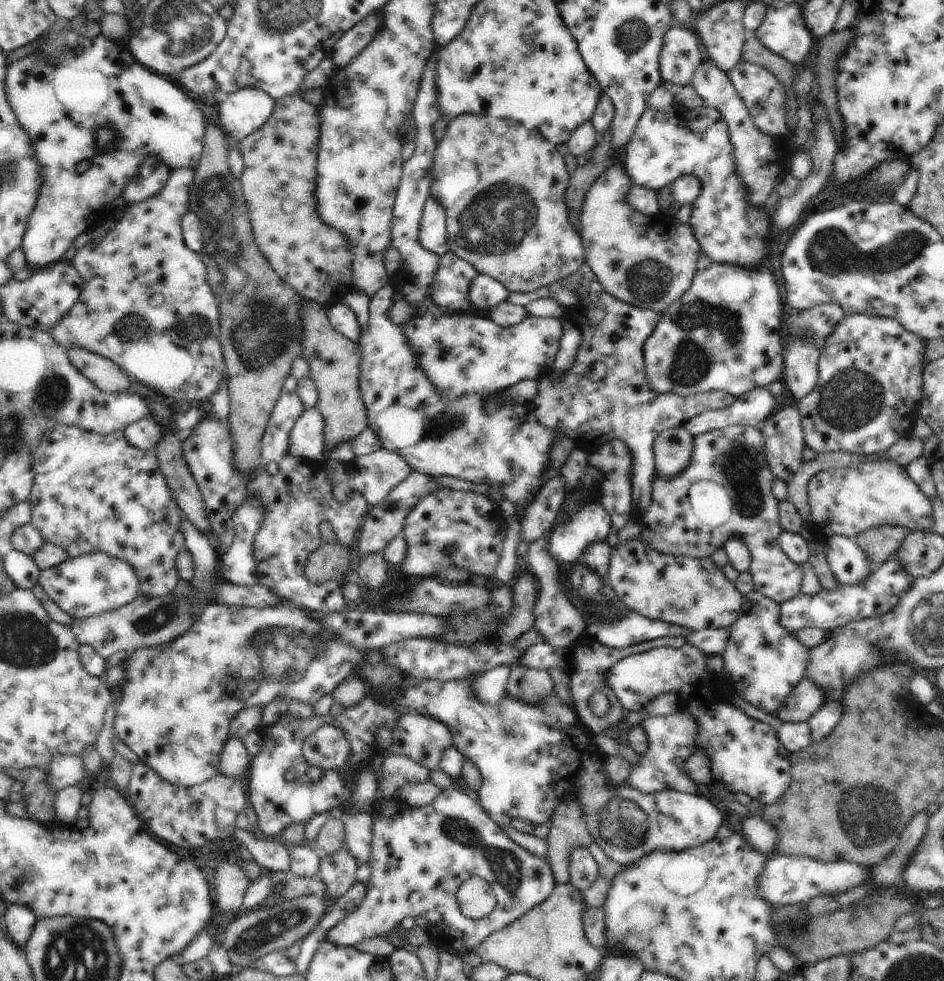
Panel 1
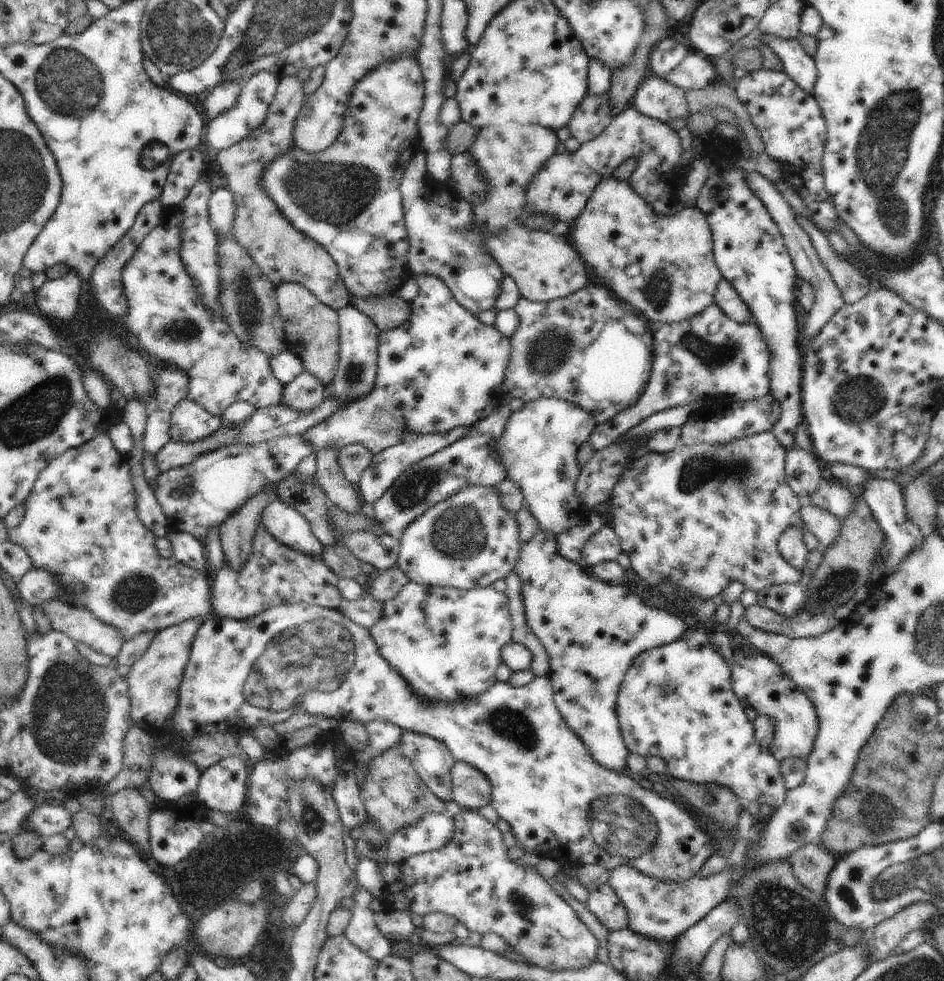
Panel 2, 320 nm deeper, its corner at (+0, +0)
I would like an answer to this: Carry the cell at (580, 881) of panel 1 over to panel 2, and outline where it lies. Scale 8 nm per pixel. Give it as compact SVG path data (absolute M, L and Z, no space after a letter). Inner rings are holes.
M607 882L589 890L589 897L584 906L595 914L610 933L629 928L627 908Z

